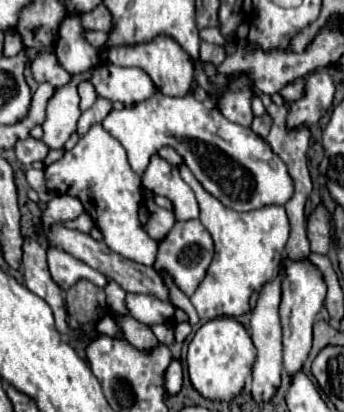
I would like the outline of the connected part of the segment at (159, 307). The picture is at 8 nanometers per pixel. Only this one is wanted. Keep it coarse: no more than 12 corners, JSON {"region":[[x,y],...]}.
{"region":[[127,294],[125,306],[147,326],[169,322],[173,304]]}

